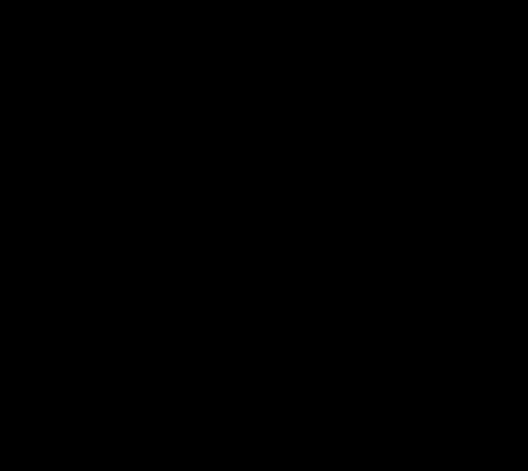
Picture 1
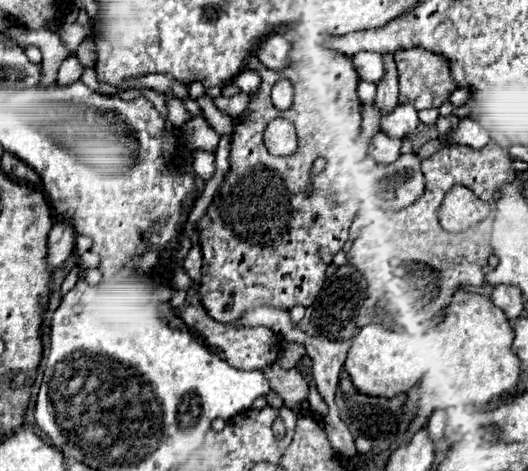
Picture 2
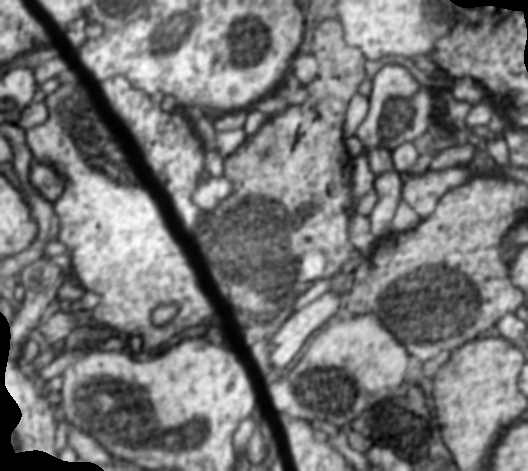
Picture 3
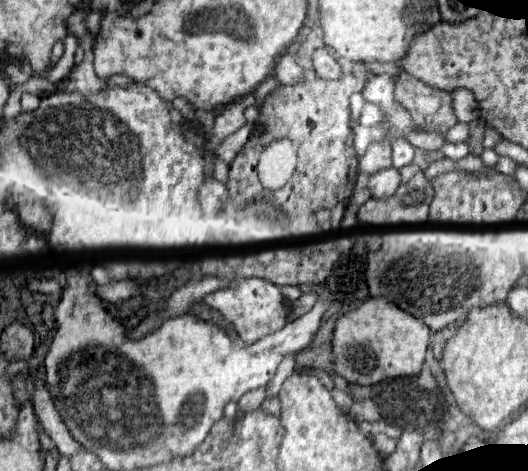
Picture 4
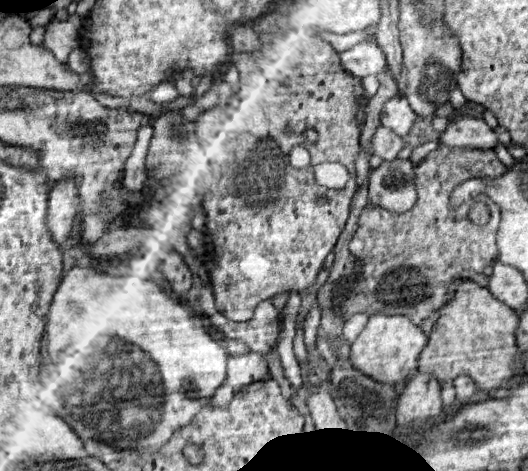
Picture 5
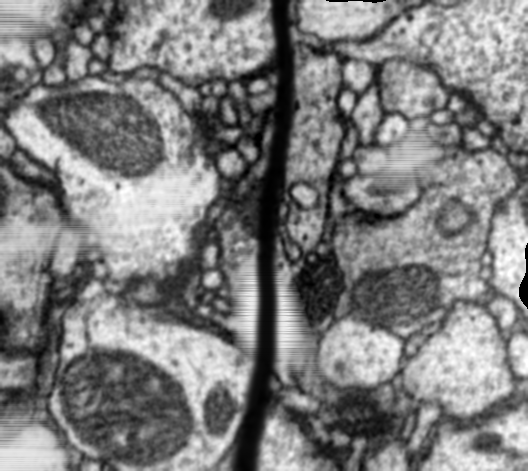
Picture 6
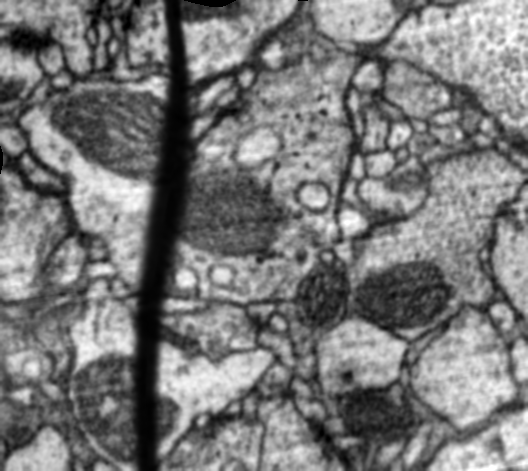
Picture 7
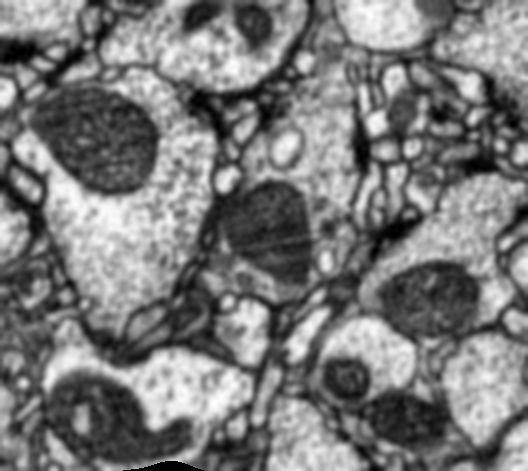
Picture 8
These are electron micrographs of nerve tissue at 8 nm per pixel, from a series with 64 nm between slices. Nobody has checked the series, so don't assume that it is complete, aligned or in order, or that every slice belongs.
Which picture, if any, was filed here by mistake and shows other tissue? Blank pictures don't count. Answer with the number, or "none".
none

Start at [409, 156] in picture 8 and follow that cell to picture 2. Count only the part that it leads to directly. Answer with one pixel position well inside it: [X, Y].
[404, 121]

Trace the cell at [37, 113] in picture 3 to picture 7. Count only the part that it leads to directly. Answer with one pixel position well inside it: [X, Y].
[10, 138]

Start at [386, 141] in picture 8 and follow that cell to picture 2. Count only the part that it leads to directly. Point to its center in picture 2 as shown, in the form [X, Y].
[386, 101]

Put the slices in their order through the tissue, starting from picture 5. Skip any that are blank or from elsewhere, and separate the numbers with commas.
5, 2, 6, 7, 4, 8, 3

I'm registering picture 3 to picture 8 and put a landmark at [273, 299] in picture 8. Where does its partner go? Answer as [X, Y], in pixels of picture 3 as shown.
[253, 309]

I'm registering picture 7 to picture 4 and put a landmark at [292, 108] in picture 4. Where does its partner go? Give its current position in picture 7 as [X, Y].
[283, 93]

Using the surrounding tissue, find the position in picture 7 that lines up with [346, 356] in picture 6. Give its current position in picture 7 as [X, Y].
[352, 356]

